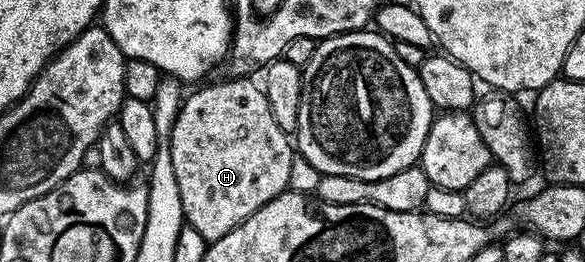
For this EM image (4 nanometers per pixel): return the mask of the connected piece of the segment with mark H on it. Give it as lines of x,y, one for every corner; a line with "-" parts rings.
232,78
221,84
208,84
197,92
183,97
178,118
172,127
172,135
166,144
167,155
173,162
181,192
182,210
186,224
193,227
207,242
230,234
250,214
254,214
266,202
289,191
290,166
294,144
289,133
274,122
270,102
263,87
252,78

